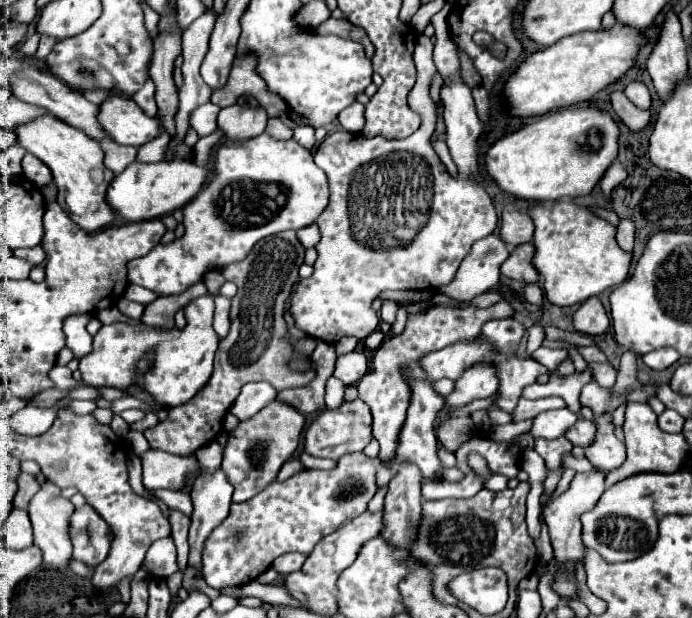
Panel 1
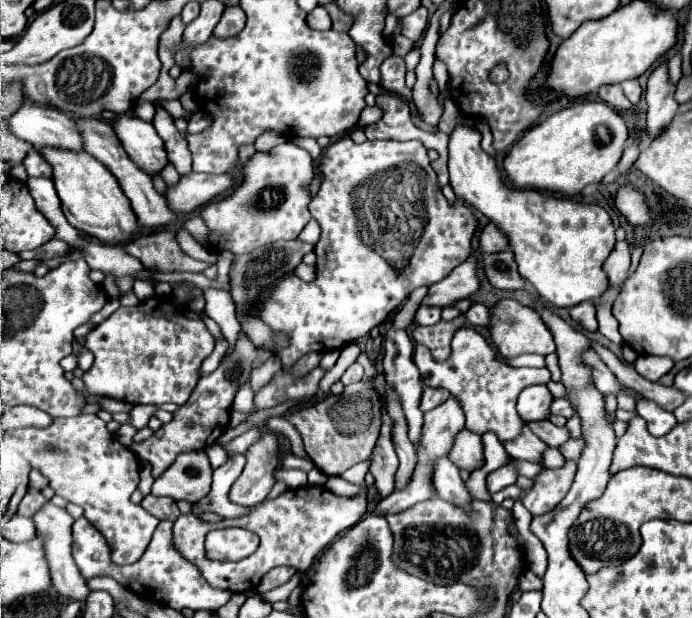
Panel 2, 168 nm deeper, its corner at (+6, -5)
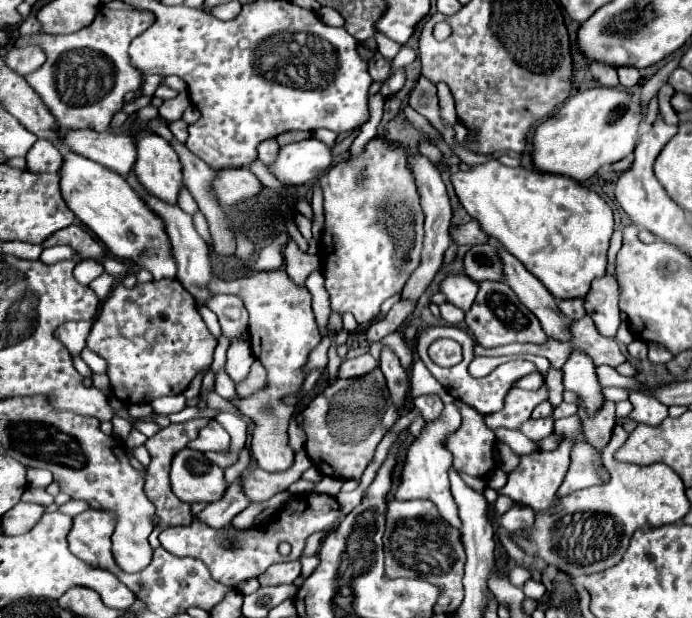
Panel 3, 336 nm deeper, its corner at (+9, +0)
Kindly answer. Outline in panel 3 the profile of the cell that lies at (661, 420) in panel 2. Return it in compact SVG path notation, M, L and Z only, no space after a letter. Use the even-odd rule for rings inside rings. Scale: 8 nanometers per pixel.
M630 391L630 403L632 403L632 413L624 419L620 419L620 425L626 421L636 421L636 423L646 423L646 425L658 425L668 417L668 407L660 403L654 395L644 393L644 391Z

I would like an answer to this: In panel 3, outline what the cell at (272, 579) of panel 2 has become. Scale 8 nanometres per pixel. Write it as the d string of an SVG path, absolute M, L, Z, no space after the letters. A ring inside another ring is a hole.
M290 561L290 563L278 563L272 565L266 573L258 577L260 585L284 585L284 583L294 583L300 577L300 561Z

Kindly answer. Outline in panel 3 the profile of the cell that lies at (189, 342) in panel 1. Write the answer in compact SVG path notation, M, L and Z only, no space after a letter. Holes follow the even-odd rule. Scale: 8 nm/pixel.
M178 279L136 283L132 289L122 283L114 285L102 301L88 337L88 349L108 363L114 397L126 405L184 393L196 373L210 367L216 343L198 313L194 297Z

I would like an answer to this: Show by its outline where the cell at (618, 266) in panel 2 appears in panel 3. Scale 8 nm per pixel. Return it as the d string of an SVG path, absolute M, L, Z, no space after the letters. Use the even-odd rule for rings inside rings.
M604 275L594 281L590 293L586 295L584 309L594 319L598 333L606 339L616 339L616 331L620 327L620 309L618 309L620 289L616 277Z

